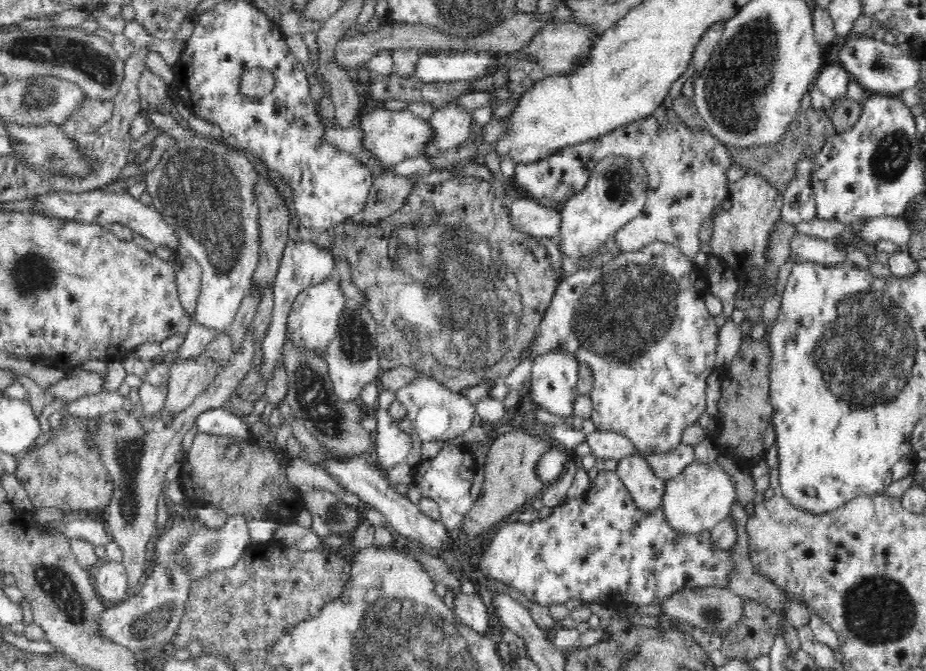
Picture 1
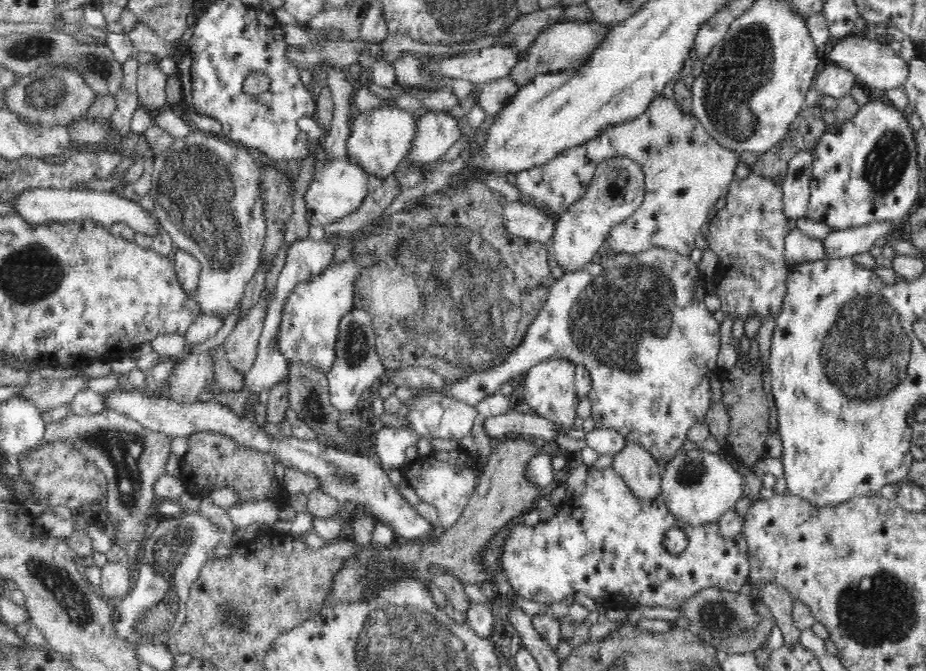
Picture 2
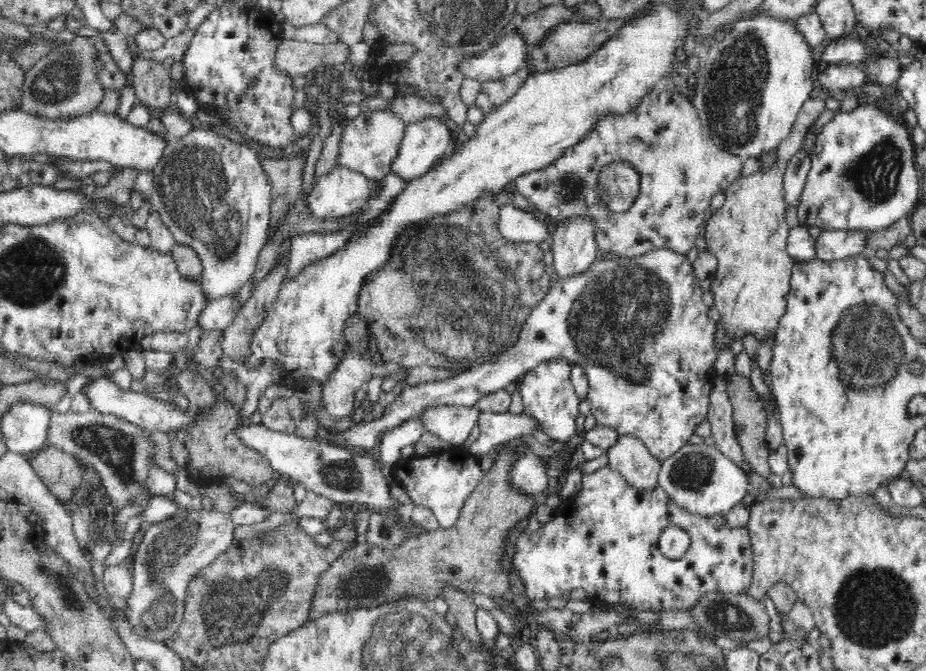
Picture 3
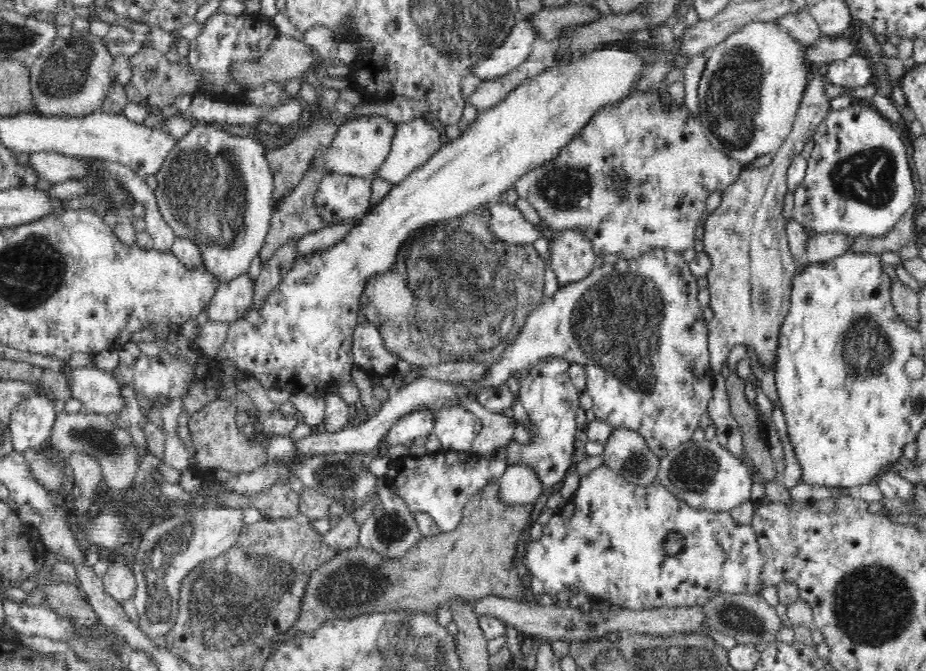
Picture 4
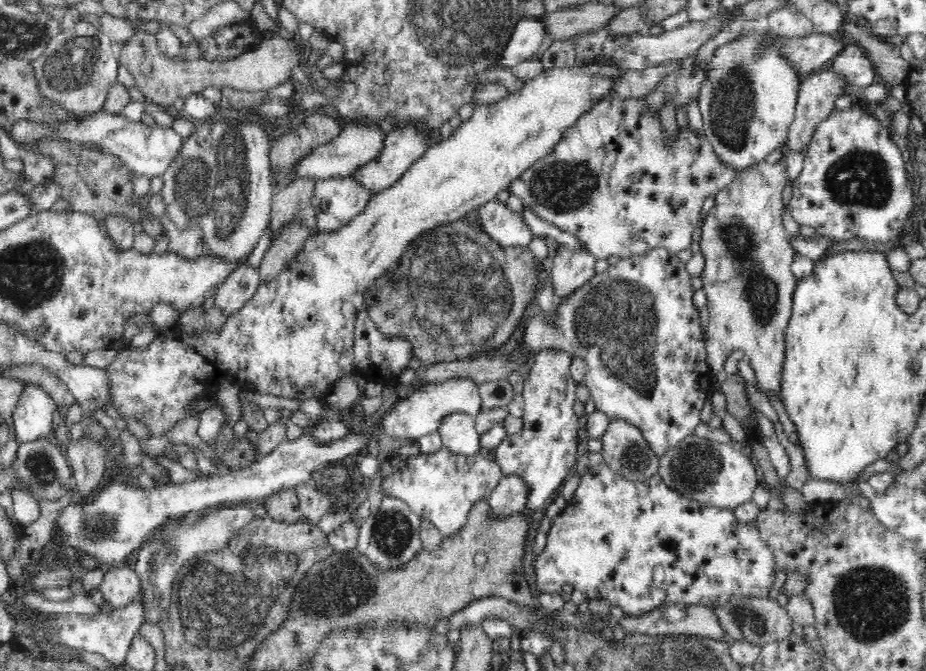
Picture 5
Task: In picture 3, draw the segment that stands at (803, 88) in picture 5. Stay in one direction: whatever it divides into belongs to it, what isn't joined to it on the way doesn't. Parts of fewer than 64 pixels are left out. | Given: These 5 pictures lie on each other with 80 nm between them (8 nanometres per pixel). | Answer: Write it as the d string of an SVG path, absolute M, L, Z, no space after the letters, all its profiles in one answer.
M810 95L800 107L790 134L782 141L776 150L776 162L768 166L768 170L759 170L748 174L747 177L740 176L725 190L725 202L715 211L709 212L705 223L706 250L715 256L718 262L713 272L711 293L714 295L714 308L720 312L720 320L717 321L713 332L713 348L715 353L720 354L722 350L730 348L734 340L742 340L744 336L754 336L759 344L770 344L774 346L776 340L776 328L780 319L787 309L788 294L790 293L792 269L796 261L791 258L787 249L787 238L792 223L785 217L787 204L784 200L783 178L788 163L792 158L803 155L804 138L814 128L818 116L826 110L824 103L825 95Z

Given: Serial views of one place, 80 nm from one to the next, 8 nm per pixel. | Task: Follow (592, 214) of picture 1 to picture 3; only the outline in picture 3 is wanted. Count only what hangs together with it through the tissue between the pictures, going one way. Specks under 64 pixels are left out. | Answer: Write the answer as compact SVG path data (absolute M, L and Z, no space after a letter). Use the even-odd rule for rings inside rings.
M625 163L607 166L601 173L602 197L608 207L625 211L636 198L639 174ZM574 218L557 226L551 235L554 263L550 268L559 278L578 276L600 258L593 235L593 224L587 218Z

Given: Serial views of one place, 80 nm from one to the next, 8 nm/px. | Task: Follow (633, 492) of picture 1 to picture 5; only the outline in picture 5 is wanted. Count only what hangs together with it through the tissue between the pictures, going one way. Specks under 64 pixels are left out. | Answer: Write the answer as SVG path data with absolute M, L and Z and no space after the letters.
M609 419L600 437L603 460L619 475L642 482L659 472L659 457L650 448L641 430L626 419Z

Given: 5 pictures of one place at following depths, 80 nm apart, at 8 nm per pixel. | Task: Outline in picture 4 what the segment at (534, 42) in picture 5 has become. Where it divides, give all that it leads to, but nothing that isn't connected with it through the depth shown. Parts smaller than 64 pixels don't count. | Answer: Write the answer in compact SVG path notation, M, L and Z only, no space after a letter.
M525 17L510 30L504 45L500 46L500 49L497 49L489 58L474 66L472 72L482 80L493 80L513 71L532 54L534 42L540 38L536 30L529 18Z

